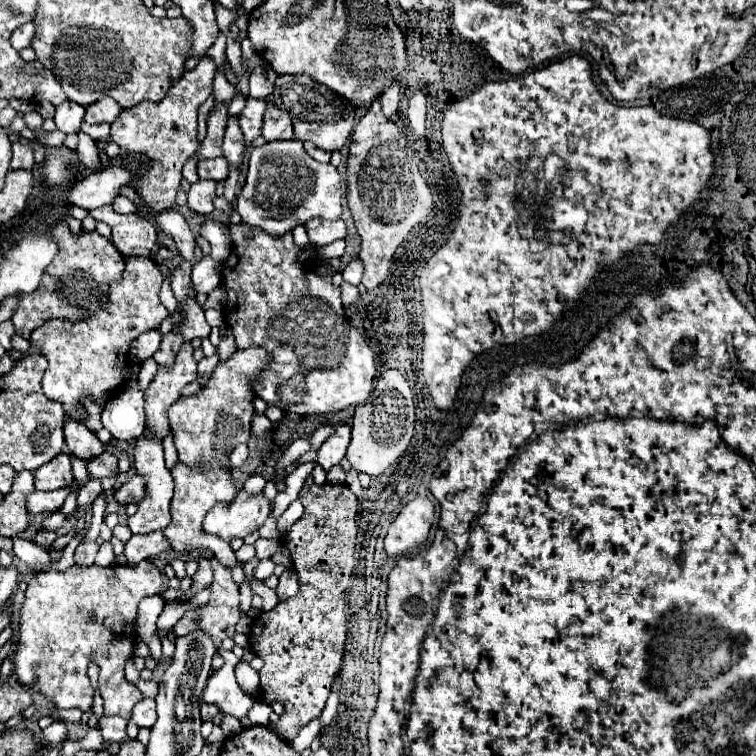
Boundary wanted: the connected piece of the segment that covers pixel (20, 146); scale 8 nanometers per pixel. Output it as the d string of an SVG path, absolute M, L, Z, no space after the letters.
M14 143L12 145L12 161L10 169L32 169L34 165L34 155L28 143Z

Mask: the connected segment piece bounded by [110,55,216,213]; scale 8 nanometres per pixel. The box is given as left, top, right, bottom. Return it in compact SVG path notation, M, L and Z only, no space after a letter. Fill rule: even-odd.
M206 55L192 71L186 71L168 89L166 97L160 103L142 101L132 109L124 109L120 117L112 123L110 139L122 151L136 155L140 163L138 177L134 177L130 185L136 189L140 201L156 213L170 209L174 205L174 197L182 179L182 167L200 149L196 111L212 93L214 73L216 73L216 63L212 57Z

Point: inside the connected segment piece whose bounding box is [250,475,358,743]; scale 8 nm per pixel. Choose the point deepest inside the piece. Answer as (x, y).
(301, 641)

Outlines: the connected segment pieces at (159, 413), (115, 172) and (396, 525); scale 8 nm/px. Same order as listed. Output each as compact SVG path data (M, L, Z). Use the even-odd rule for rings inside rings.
M190 341L182 343L176 353L174 365L158 365L158 373L144 391L146 399L146 429L150 435L164 439L170 431L168 423L168 407L180 399L180 389L192 381L196 381L196 359L194 347Z
M110 165L106 169L94 171L82 177L68 193L68 203L92 211L96 207L108 205L114 201L122 185L132 181L132 173L118 165Z
M416 497L404 505L386 533L386 553L392 557L416 551L430 533L434 521L434 503L428 497Z

